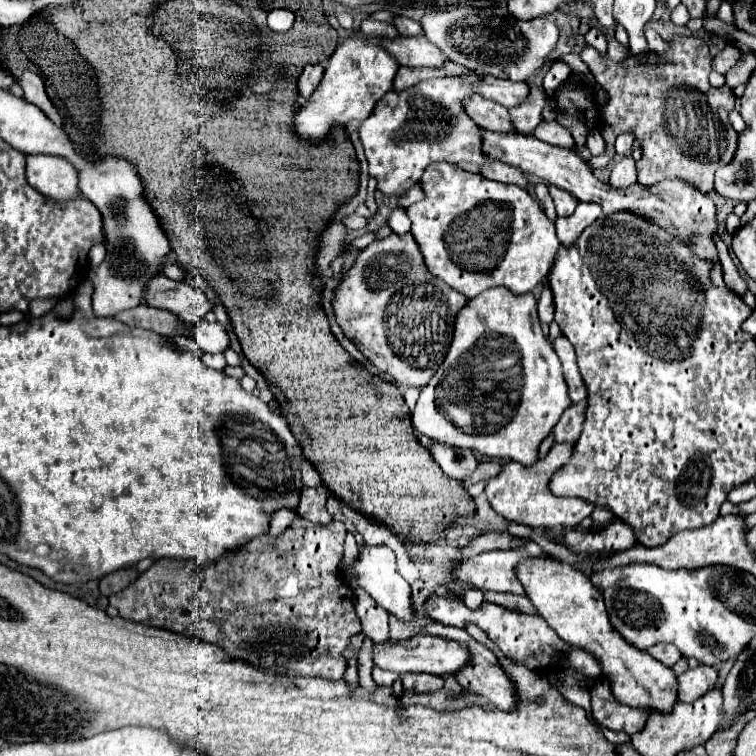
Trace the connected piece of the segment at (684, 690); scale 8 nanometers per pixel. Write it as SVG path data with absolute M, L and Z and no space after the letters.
M700 665L698 669L688 669L678 677L678 701L680 703L694 703L708 691L716 687L718 673L714 667Z

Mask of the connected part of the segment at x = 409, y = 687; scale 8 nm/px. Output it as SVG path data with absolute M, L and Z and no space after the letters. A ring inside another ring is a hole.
M414 673L410 677L402 677L402 685L404 689L410 693L436 693L438 689L442 689L444 679L442 677L430 677L426 673Z

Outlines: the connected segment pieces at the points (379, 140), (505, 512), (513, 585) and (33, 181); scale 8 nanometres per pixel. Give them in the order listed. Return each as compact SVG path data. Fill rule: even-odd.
M464 73L448 79L420 81L404 91L392 89L378 101L374 113L362 121L360 141L368 157L370 177L378 181L378 189L386 197L402 197L420 181L426 167L434 161L476 163L480 165L482 177L528 189L530 183L518 167L486 157L482 149L482 131L464 109L464 101L474 95L474 81L480 83L482 77L478 73Z
M562 443L562 445L554 445L550 449L550 453L544 459L540 459L534 467L514 465L514 461L506 463L502 473L486 483L486 495L488 495L490 507L496 513L500 513L502 517L506 517L508 521L522 523L522 525L528 525L528 527L544 527L544 529L552 529L552 527L572 529L572 527L576 527L582 519L590 517L594 507L586 501L582 501L582 499L558 497L550 491L552 475L562 465L566 465L566 461L570 461L572 453L574 453L574 445L572 443Z
M526 543L514 551L490 551L480 553L474 559L468 559L456 565L454 573L460 581L474 585L480 591L498 591L498 593L514 593L526 595L524 587L516 577L516 565L522 559L554 559L540 545Z
M28 155L26 179L38 193L56 203L68 203L82 197L82 191L78 189L80 173L64 157Z

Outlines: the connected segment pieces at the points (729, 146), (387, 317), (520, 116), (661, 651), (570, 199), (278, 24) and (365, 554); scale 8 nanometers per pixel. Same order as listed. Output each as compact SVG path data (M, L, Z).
M690 35L690 37L676 37L664 55L646 53L642 57L626 57L622 61L608 59L604 63L598 51L586 45L580 51L580 57L590 67L590 73L594 75L598 85L608 93L608 103L602 107L600 113L604 121L604 127L600 129L602 137L606 139L606 129L614 129L612 135L634 133L636 141L642 147L642 159L636 165L638 183L648 187L664 179L684 179L702 193L712 191L714 171L732 159L738 133L726 121L730 109L734 107L734 95L730 87L714 89L708 83L708 75L712 71L712 57L708 45L700 37Z
M392 233L386 239L376 239L360 251L354 267L346 273L346 277L336 289L334 313L344 335L378 371L388 373L398 385L424 387L446 357L454 333L456 313L466 305L466 301L468 299L462 293L454 291L442 279L434 277L428 271L412 233Z
M532 87L530 93L534 93L534 97L530 101L526 101L526 105L520 105L518 109L510 111L516 127L536 127L540 123L540 113L544 107L546 93L542 87Z
M654 645L648 649L648 653L666 667L672 667L678 659L682 659L682 655L678 653L678 649L674 649L674 645Z
M550 185L550 197L552 197L554 205L556 205L556 213L558 213L558 217L570 217L570 215L574 213L576 205L578 205L578 201L576 201L574 195L566 193L564 189L552 187L552 185Z
M272 9L268 11L268 25L274 31L288 31L294 23L294 13L288 9Z
M366 545L360 551L360 557L352 567L352 581L348 581L348 585L350 587L362 587L364 591L368 591L370 597L380 607L384 607L390 615L394 615L402 623L412 623L418 617L418 611L416 611L414 603L412 603L412 589L410 589L408 581L398 573L396 557L394 557L392 549L386 547L386 545L382 545L382 547Z

